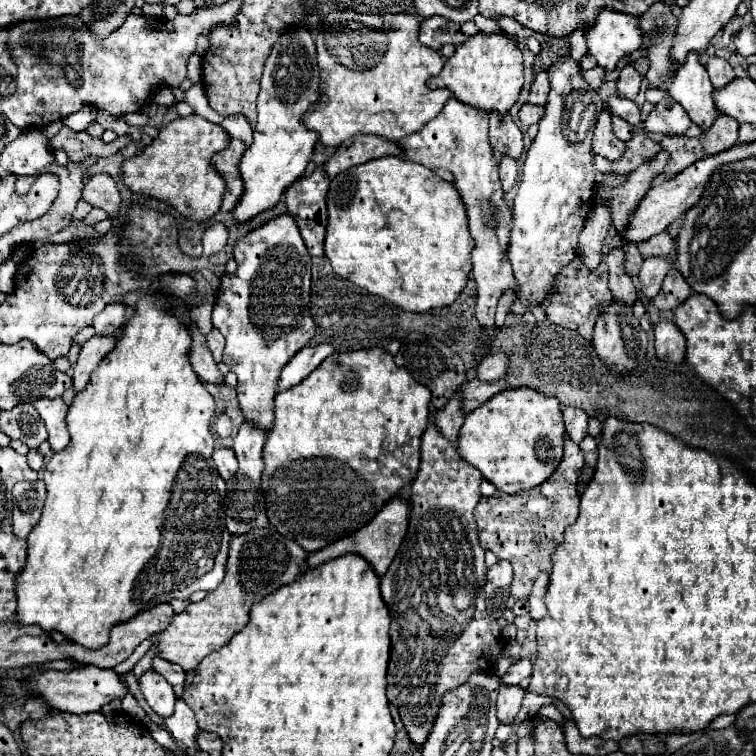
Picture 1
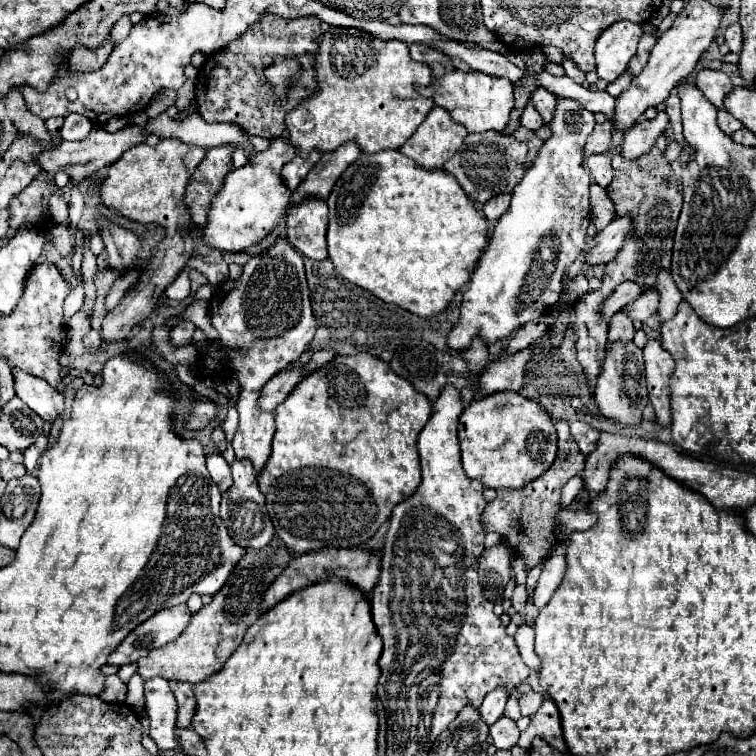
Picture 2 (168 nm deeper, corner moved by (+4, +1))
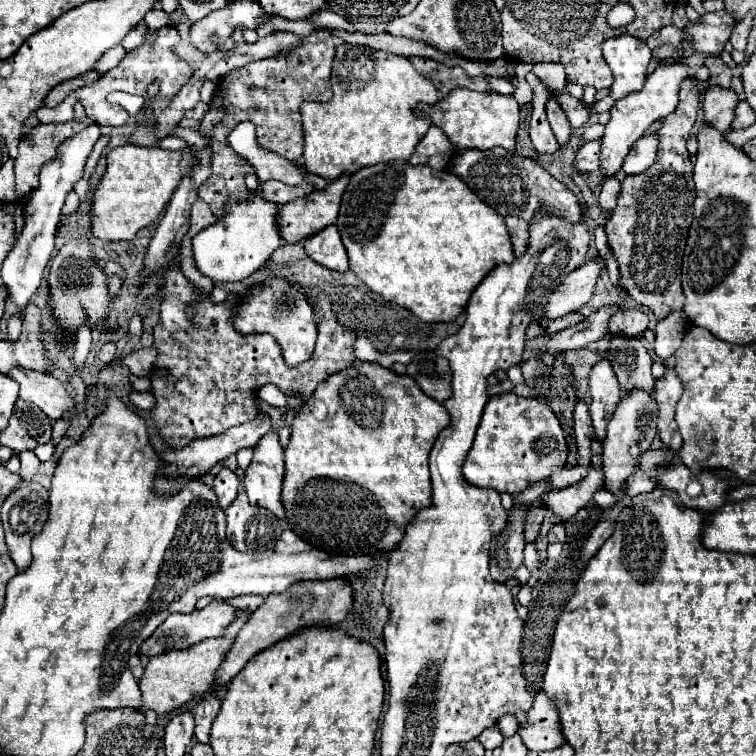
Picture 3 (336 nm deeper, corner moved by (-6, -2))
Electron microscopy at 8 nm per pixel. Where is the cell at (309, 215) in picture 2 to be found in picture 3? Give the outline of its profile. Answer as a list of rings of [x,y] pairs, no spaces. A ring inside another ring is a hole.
[[[336,225],[324,227],[320,233],[314,233],[304,239],[306,255],[334,271],[346,271],[348,269],[348,255],[340,241],[340,233]]]

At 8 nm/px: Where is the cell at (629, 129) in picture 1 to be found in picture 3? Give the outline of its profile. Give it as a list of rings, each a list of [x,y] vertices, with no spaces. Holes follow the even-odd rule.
[[[588,141],[584,143],[578,153],[576,153],[576,169],[580,173],[592,173],[592,171],[598,171],[600,169],[600,147],[602,147],[602,141]]]

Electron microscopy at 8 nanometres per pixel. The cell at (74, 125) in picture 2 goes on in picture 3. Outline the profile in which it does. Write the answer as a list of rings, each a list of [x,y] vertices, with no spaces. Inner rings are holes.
[[[92,123],[84,131],[76,133],[70,139],[66,139],[58,147],[56,159],[50,161],[42,169],[40,187],[24,199],[24,213],[26,213],[24,229],[22,229],[16,245],[12,247],[12,251],[6,255],[6,259],[2,263],[2,279],[4,279],[4,285],[8,289],[8,297],[18,309],[24,309],[28,305],[30,297],[36,293],[36,289],[42,283],[44,269],[48,267],[48,261],[50,261],[52,251],[54,251],[54,235],[56,235],[56,229],[58,229],[64,199],[66,199],[68,191],[74,187],[74,183],[82,177],[86,159],[92,151],[94,143],[100,139],[100,135],[102,135],[100,125]]]

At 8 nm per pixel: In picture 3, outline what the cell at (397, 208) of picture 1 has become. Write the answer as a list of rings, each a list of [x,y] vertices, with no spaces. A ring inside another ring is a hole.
[[[408,161],[378,163],[354,173],[342,195],[336,227],[354,275],[386,301],[406,307],[430,323],[454,321],[486,273],[498,263],[510,263],[514,259],[502,215],[480,201],[470,187],[452,173],[432,171],[430,165],[412,167]]]

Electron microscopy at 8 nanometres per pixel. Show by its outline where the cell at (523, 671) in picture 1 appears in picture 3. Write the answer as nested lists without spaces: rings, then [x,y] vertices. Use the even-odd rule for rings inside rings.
[[[496,723],[496,725],[492,725],[492,727],[488,727],[486,731],[482,731],[478,739],[482,741],[482,745],[484,745],[486,749],[496,749],[496,747],[500,747],[500,743],[502,743],[502,739],[504,739],[504,735],[502,735],[502,731],[500,731],[500,727],[498,727],[498,723]]]

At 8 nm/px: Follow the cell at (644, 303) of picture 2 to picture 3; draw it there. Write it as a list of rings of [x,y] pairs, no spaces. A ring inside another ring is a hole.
[[[626,309],[622,313],[616,313],[610,321],[610,333],[622,333],[622,335],[634,335],[638,337],[648,329],[650,317],[642,309]]]

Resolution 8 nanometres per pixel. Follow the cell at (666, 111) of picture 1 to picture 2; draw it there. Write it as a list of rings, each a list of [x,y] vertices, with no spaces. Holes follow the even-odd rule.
[[[658,112],[658,116],[654,120],[644,120],[644,122],[638,122],[636,126],[632,126],[626,134],[624,134],[624,142],[622,142],[622,150],[620,154],[628,160],[636,160],[640,158],[642,154],[646,154],[656,138],[668,130],[668,114],[666,112]]]

